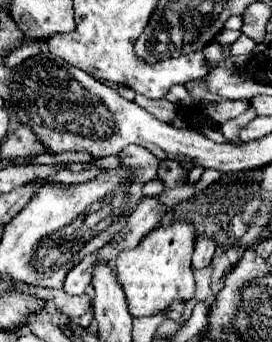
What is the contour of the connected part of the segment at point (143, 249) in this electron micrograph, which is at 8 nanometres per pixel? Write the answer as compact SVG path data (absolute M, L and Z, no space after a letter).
M176 222L152 230L140 246L120 252L116 260L116 278L126 294L128 312L134 318L154 316L166 312L172 302L188 302L194 298L194 274L190 258L194 250L194 226Z

